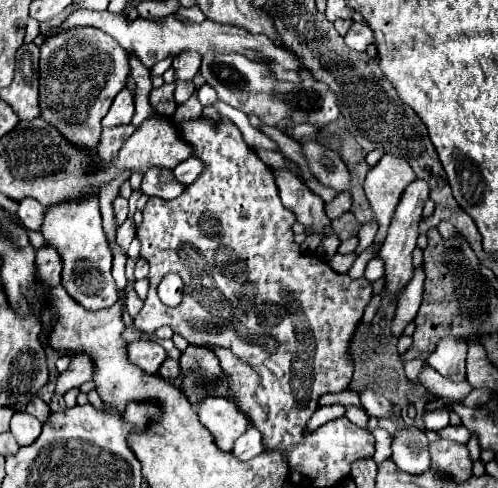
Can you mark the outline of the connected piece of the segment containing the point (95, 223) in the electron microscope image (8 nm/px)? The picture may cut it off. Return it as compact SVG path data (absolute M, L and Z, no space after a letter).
M97 196L85 198L81 202L57 204L47 208L45 222L41 228L49 246L53 246L63 258L63 286L67 294L77 300L87 310L109 308L117 302L117 286L111 276L111 250L107 236L101 226L101 212Z

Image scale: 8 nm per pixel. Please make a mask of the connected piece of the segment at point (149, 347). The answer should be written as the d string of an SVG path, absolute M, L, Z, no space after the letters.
M137 340L135 344L129 344L127 350L129 350L129 360L149 374L157 374L159 366L167 358L165 348L151 340Z

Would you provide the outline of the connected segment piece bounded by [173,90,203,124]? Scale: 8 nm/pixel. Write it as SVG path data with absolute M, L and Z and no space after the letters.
M195 90L185 104L177 106L173 119L176 121L176 124L179 124L184 121L196 120L202 113L203 106L199 103L197 90Z

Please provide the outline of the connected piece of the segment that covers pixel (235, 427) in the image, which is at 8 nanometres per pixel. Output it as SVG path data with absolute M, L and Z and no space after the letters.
M221 396L207 398L199 404L199 418L211 418L211 436L221 450L231 450L233 442L249 428L245 414L237 406Z

